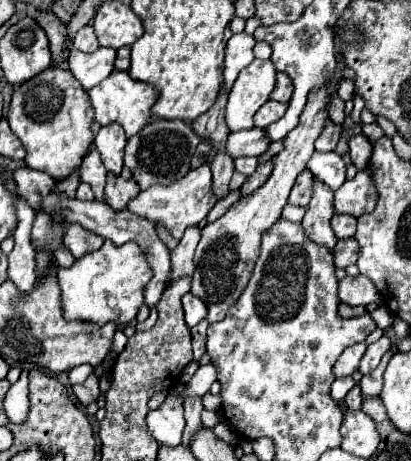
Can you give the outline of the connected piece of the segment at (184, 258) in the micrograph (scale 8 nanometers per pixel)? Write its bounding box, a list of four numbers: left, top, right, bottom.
[168,226,200,282]

